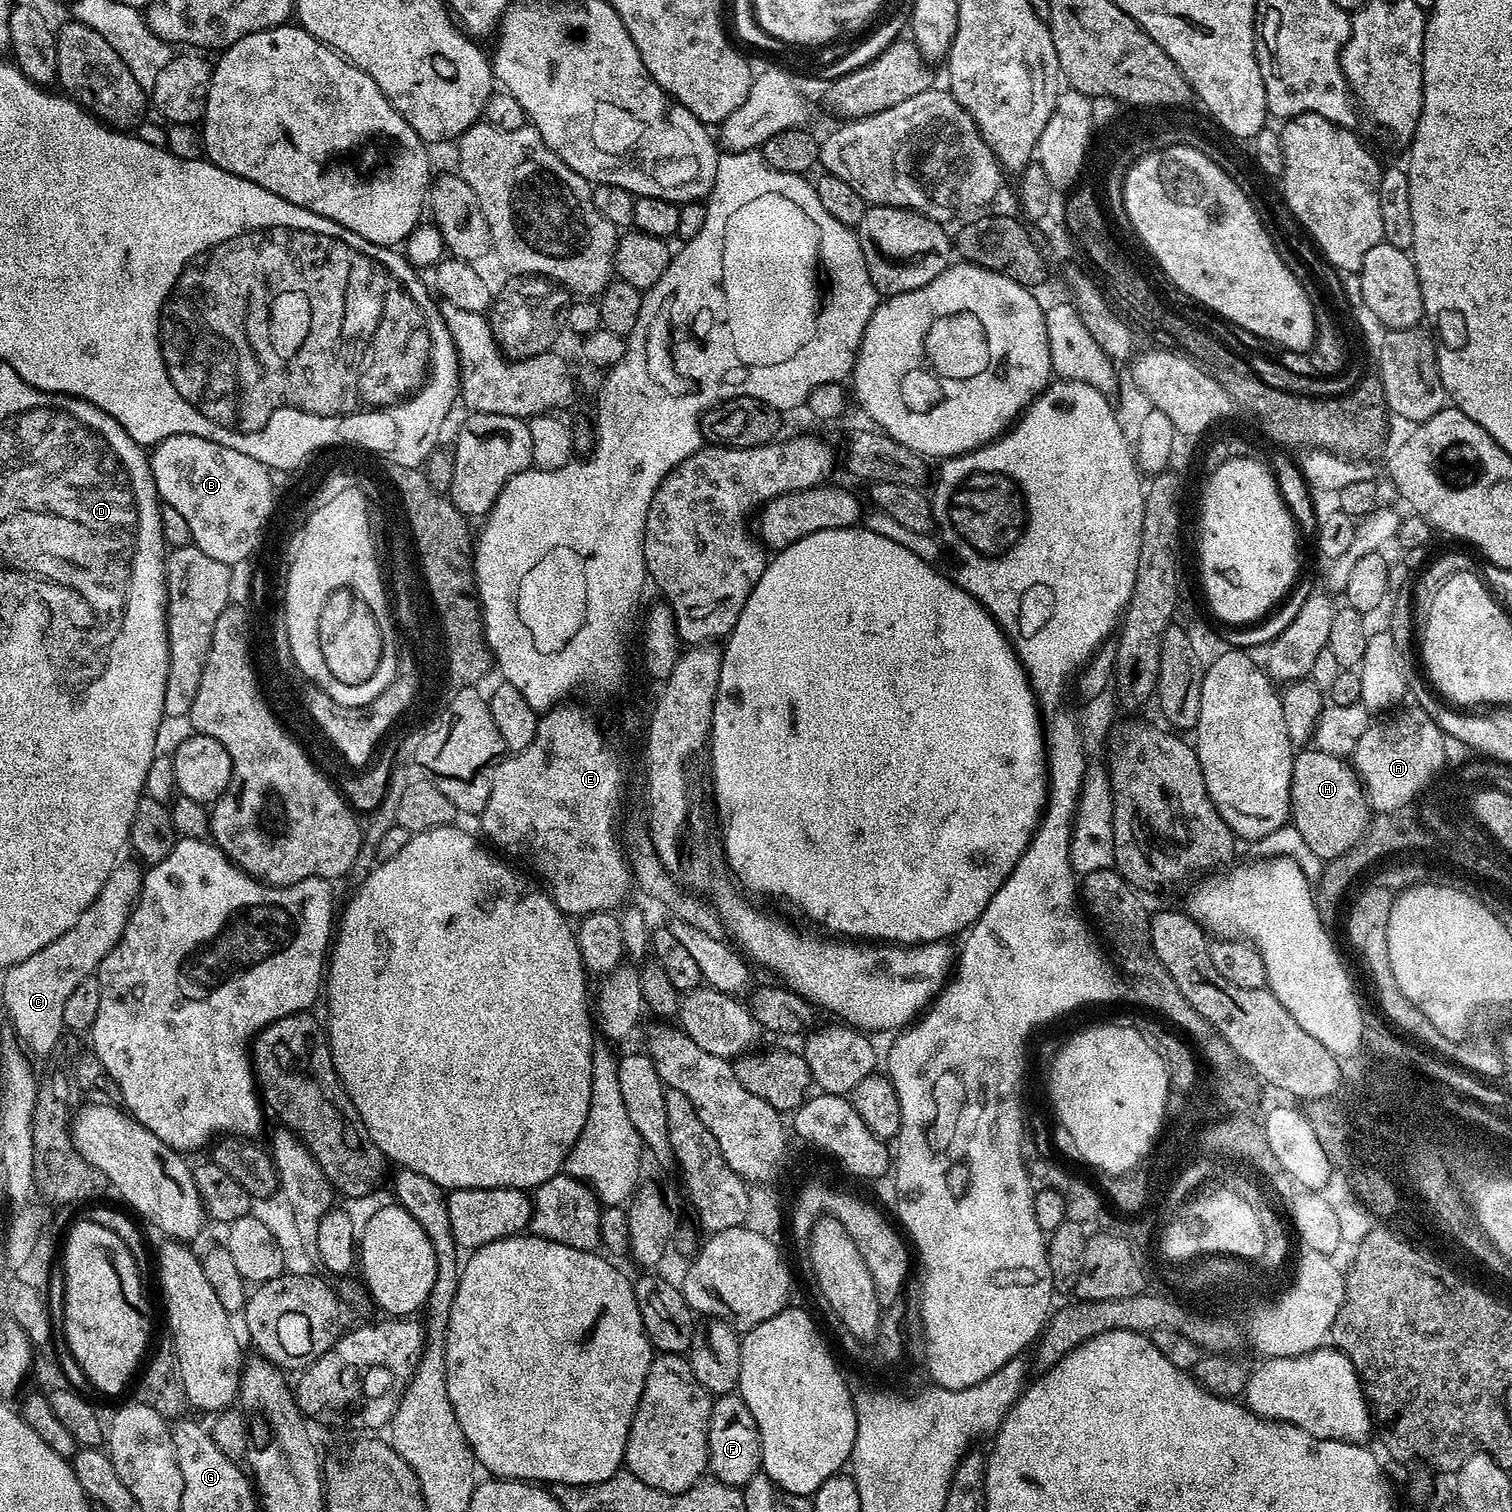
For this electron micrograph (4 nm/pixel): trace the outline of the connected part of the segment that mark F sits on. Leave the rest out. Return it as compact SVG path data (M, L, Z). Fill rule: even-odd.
M728 1392L724 1396L715 1397L708 1423L707 1471L723 1484L743 1486L749 1484L761 1468L758 1426L746 1402L736 1392Z

